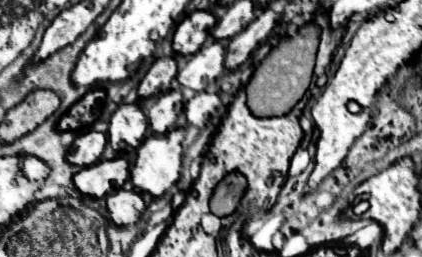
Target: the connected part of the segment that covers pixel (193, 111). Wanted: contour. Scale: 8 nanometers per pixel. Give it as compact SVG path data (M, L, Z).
M197 93L191 101L187 101L185 105L185 117L187 123L193 127L205 127L209 123L209 119L213 117L213 113L219 107L219 95L215 93Z

